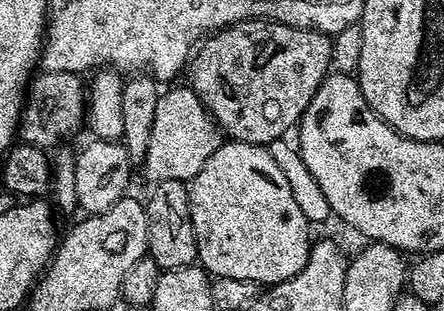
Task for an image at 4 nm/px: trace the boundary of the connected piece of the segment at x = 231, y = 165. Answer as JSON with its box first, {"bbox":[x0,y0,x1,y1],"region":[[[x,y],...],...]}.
{"bbox":[189,140,311,287],"region":[[[226,140],[213,152],[211,159],[203,163],[203,171],[193,177],[189,185],[189,206],[191,227],[195,227],[197,261],[213,277],[254,281],[259,287],[268,287],[303,271],[309,258],[311,223],[303,211],[299,211],[287,178],[279,171],[279,163],[275,163],[266,146]]]}

